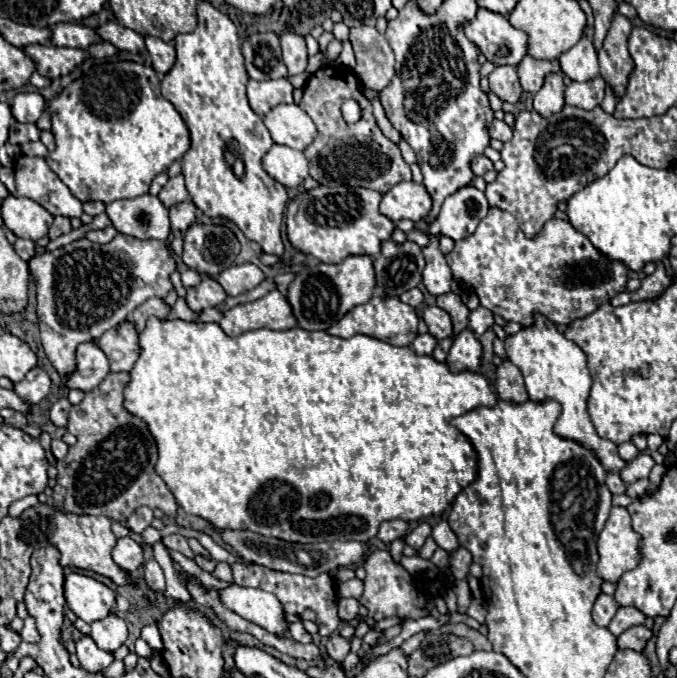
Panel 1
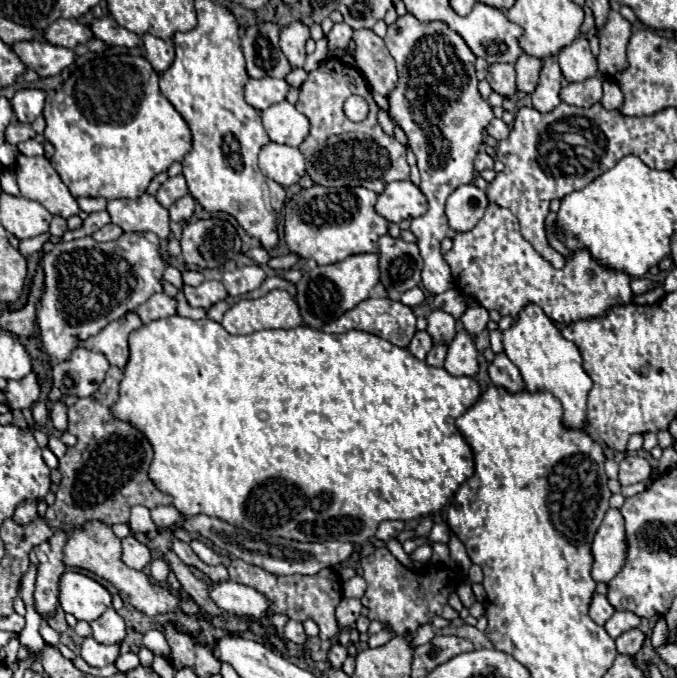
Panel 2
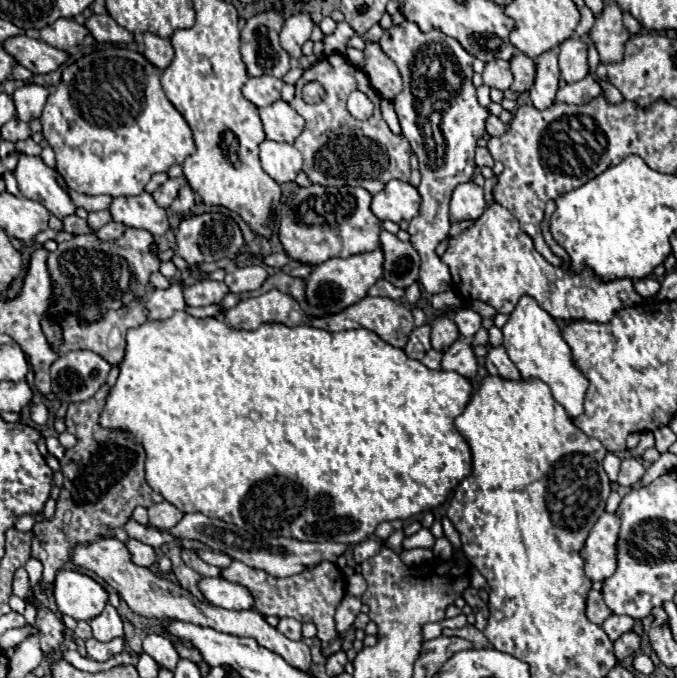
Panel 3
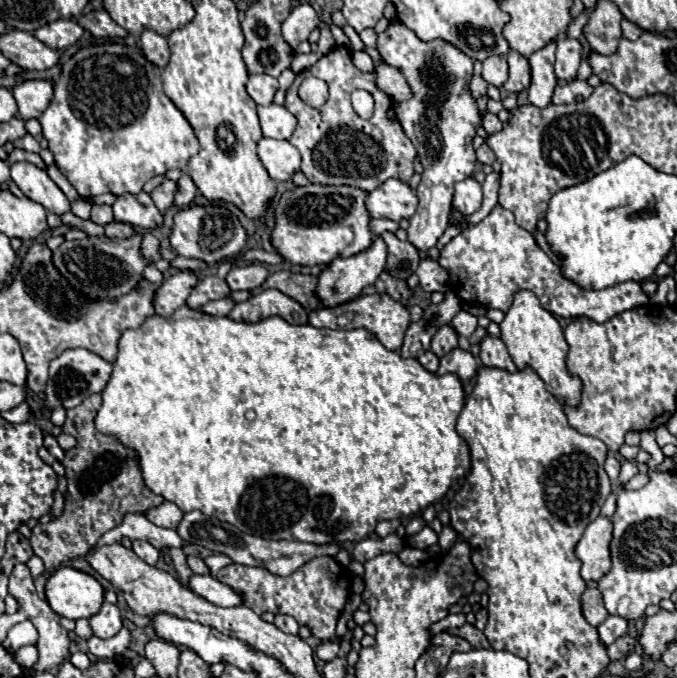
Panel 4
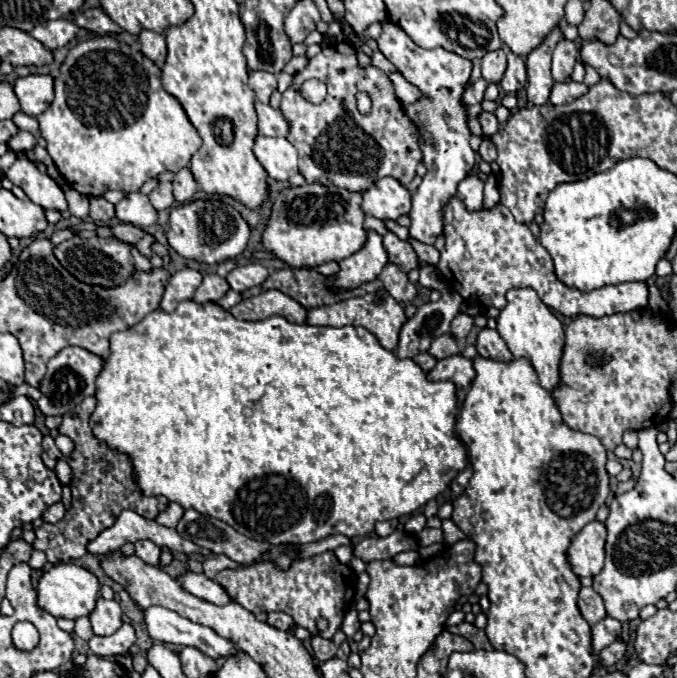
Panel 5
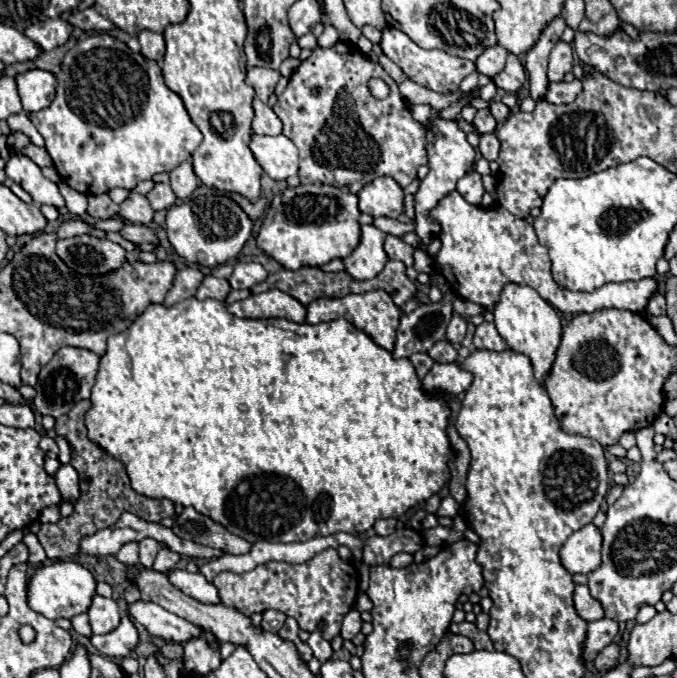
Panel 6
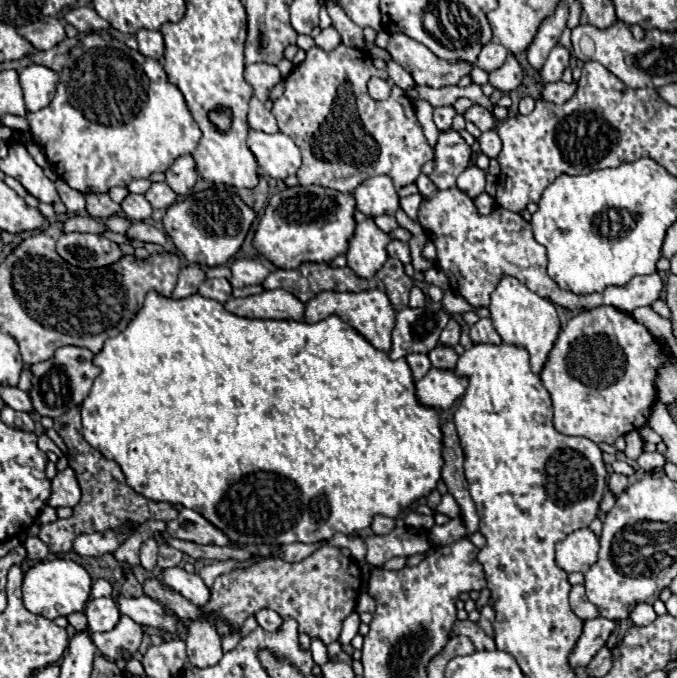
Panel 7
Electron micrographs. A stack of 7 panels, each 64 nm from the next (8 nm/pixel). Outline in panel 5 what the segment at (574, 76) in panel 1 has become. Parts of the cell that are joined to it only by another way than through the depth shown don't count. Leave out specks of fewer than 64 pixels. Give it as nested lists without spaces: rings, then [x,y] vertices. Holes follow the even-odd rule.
[[[562,38],[556,44],[554,54],[552,54],[552,78],[556,82],[568,80],[570,74],[572,74],[572,70],[574,70],[576,58],[578,58],[578,46],[576,46],[576,42]]]

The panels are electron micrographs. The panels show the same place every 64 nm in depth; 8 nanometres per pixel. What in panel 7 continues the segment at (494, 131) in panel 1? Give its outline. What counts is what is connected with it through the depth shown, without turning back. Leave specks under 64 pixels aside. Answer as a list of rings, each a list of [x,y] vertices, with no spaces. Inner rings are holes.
[[[472,106],[472,108],[464,114],[464,118],[466,118],[466,120],[470,120],[470,122],[474,122],[482,132],[492,130],[492,128],[494,128],[494,124],[496,124],[494,116],[492,116],[486,108],[482,108],[482,106]]]

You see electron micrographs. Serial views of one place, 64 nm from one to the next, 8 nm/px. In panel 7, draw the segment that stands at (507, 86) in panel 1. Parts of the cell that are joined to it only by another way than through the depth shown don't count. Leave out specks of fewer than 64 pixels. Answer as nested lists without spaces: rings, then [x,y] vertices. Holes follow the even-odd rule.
[[[490,42],[482,48],[482,52],[478,54],[478,60],[476,60],[476,66],[482,68],[484,72],[494,72],[496,68],[500,68],[500,64],[504,64],[508,56],[508,50],[498,44],[498,42]]]

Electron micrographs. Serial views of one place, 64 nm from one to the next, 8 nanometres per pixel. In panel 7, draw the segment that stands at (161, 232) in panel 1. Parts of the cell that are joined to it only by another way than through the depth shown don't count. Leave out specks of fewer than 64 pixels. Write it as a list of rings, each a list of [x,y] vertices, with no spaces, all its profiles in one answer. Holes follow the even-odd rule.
[[[128,194],[122,200],[120,206],[122,206],[126,218],[132,220],[132,222],[136,222],[136,220],[144,222],[144,220],[148,220],[152,216],[152,206],[150,206],[150,202],[142,194]]]

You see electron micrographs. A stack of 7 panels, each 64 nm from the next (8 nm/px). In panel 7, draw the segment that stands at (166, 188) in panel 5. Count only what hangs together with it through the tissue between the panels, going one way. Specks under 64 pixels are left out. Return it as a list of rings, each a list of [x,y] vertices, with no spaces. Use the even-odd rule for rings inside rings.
[[[164,182],[152,184],[152,188],[144,196],[152,204],[152,208],[168,208],[168,206],[172,206],[176,202],[176,194]]]

